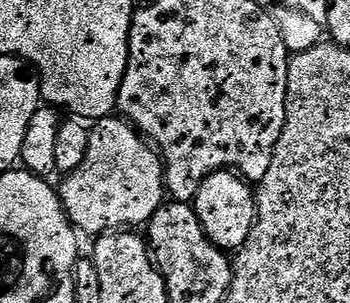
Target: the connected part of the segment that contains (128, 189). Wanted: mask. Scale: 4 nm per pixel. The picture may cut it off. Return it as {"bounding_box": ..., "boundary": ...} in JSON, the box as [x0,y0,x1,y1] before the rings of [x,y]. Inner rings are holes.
{"bounding_box":[61,115,165,235],"boundary":[[[119,115],[102,118],[98,122],[99,134],[89,141],[89,148],[83,158],[83,164],[70,174],[71,177],[61,185],[61,200],[63,208],[76,230],[84,234],[102,235],[108,231],[119,231],[124,227],[146,226],[157,210],[165,204],[165,162],[147,141],[142,132],[136,129],[130,121]]]}

